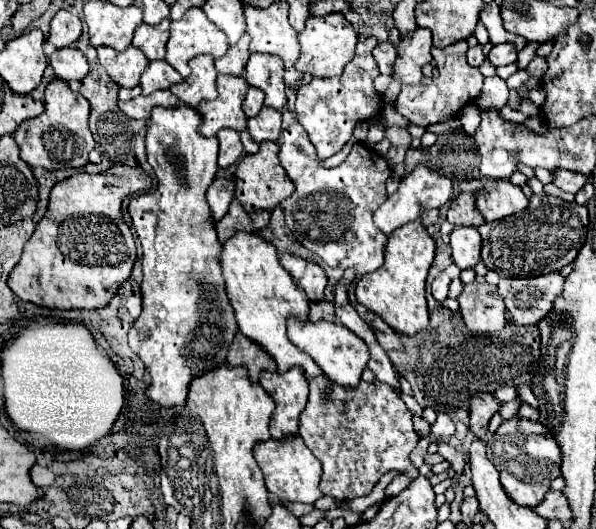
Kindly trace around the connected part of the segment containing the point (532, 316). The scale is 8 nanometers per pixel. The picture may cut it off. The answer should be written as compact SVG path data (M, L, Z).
M555 270L521 280L501 278L497 288L517 324L539 324L553 310L555 300L563 292L563 284L565 276L561 270Z

